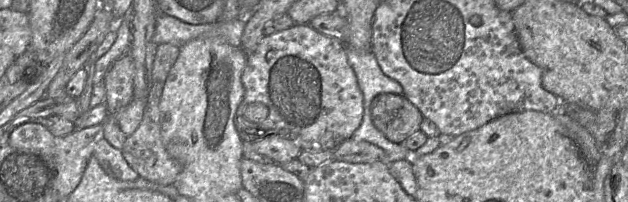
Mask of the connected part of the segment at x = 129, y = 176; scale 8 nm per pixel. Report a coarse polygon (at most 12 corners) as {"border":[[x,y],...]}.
{"border":[[101,139],[93,155],[103,170],[120,181],[139,175],[120,150]]}

